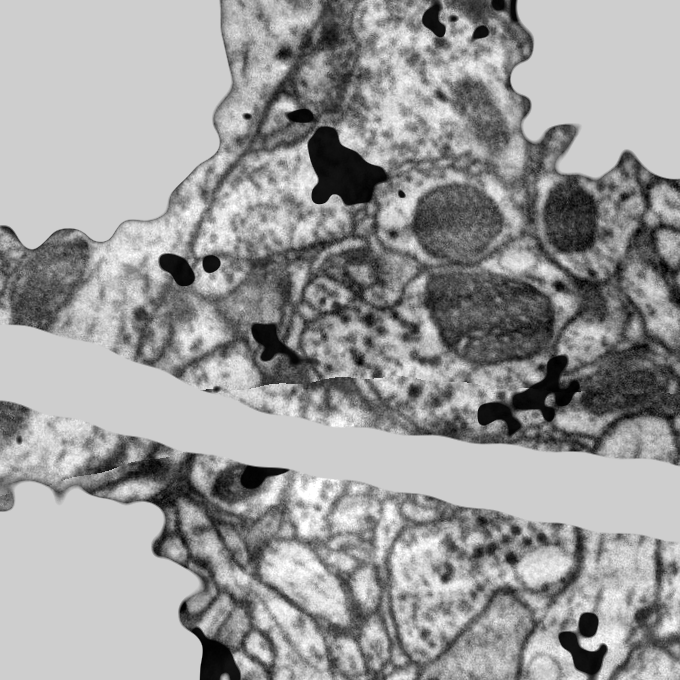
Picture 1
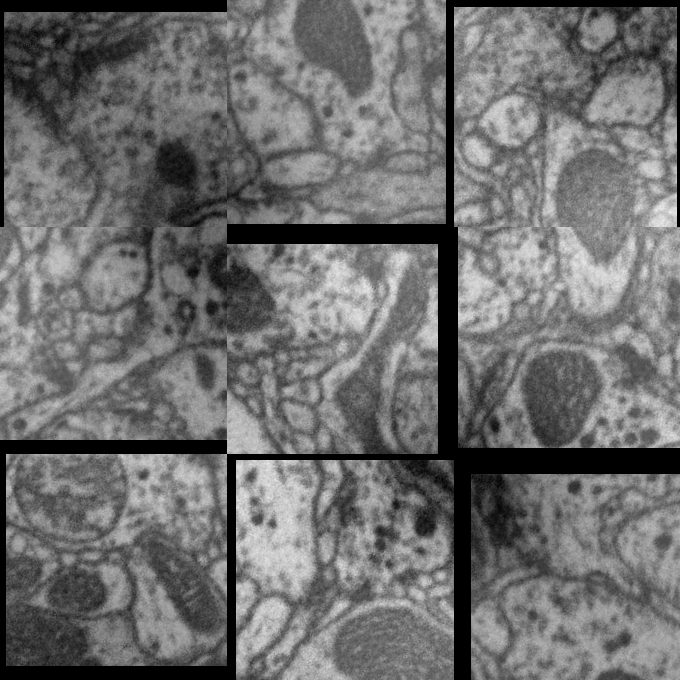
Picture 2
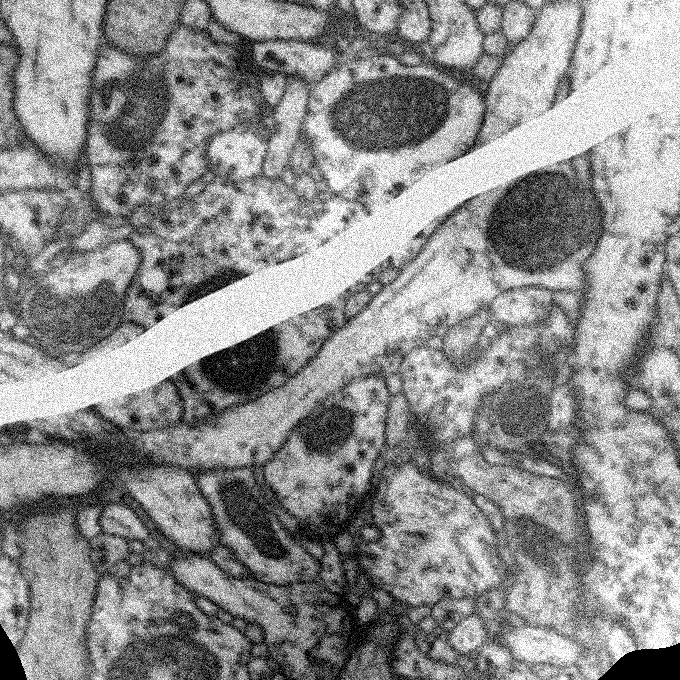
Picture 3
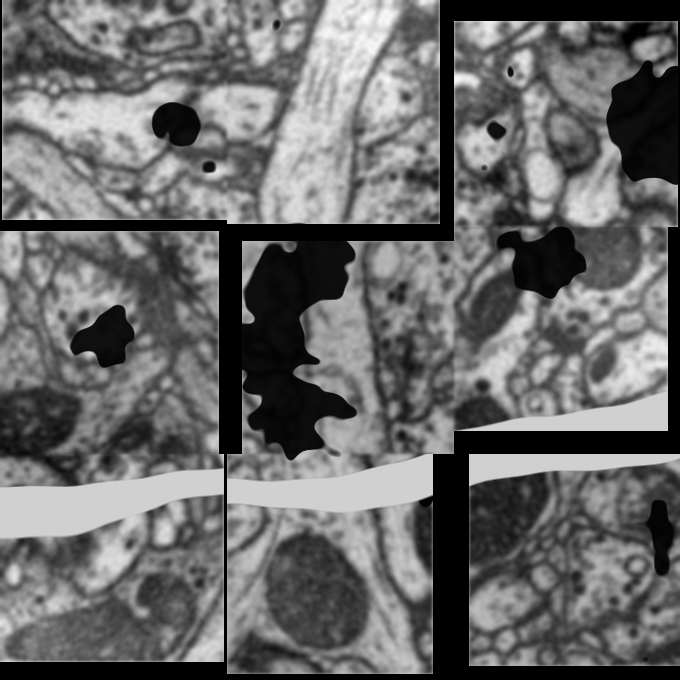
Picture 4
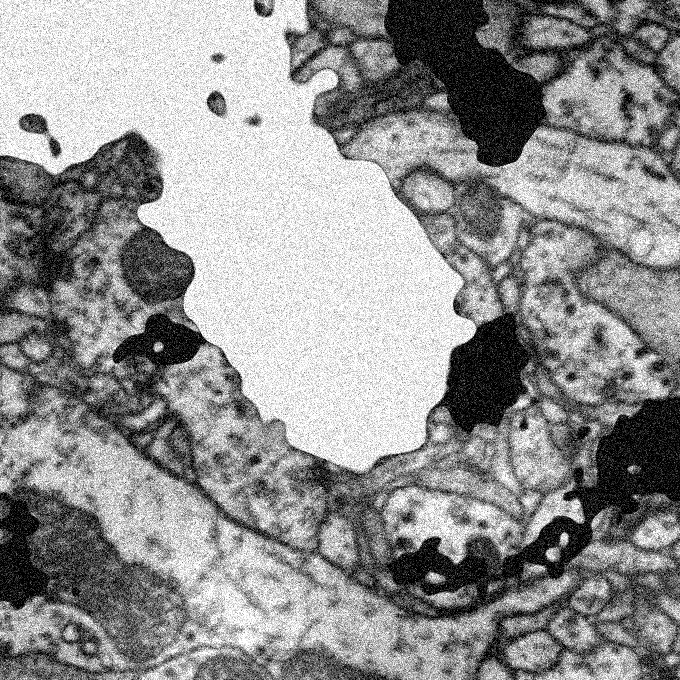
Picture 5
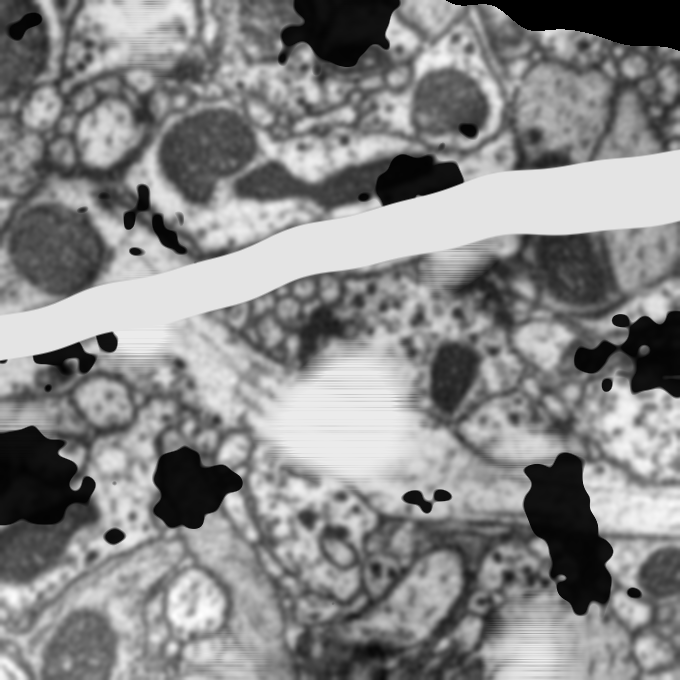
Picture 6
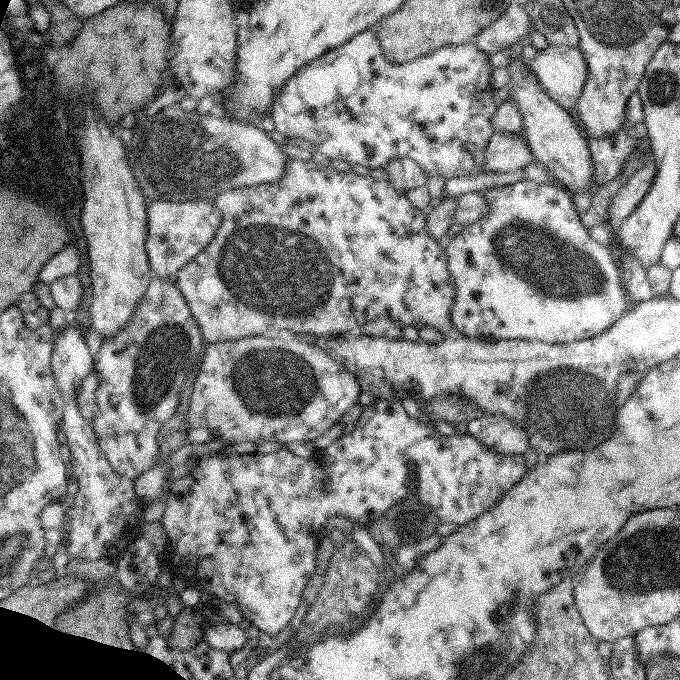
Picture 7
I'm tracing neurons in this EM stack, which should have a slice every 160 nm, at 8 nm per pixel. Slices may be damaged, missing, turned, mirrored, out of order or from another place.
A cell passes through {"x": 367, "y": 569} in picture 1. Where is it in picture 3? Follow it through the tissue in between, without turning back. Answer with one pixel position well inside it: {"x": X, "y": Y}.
{"x": 288, "y": 114}

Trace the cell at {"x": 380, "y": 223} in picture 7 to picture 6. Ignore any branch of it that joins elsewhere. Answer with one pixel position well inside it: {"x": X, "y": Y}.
{"x": 416, "y": 339}

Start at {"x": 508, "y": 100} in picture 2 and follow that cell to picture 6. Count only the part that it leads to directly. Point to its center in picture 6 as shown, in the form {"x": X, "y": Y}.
{"x": 206, "y": 651}

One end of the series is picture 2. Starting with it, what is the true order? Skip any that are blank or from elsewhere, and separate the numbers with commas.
2, 6, 4, 3, 7, 1, 5

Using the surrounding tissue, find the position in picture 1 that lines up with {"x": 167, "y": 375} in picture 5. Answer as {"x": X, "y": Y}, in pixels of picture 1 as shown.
{"x": 365, "y": 110}

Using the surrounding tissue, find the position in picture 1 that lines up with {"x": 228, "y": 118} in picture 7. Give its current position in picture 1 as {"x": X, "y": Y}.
{"x": 643, "y": 430}

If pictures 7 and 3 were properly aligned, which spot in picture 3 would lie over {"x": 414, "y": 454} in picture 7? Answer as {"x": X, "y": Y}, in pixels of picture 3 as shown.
{"x": 469, "y": 362}

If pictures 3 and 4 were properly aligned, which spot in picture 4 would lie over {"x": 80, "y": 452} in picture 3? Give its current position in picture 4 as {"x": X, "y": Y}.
{"x": 368, "y": 36}

